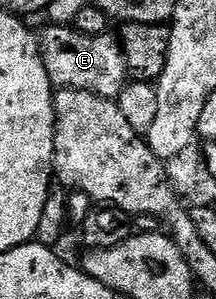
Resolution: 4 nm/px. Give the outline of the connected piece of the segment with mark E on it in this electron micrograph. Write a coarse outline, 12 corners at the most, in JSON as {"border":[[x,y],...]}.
{"border":[[70,25],[37,41],[51,84],[117,100],[122,44]]}

